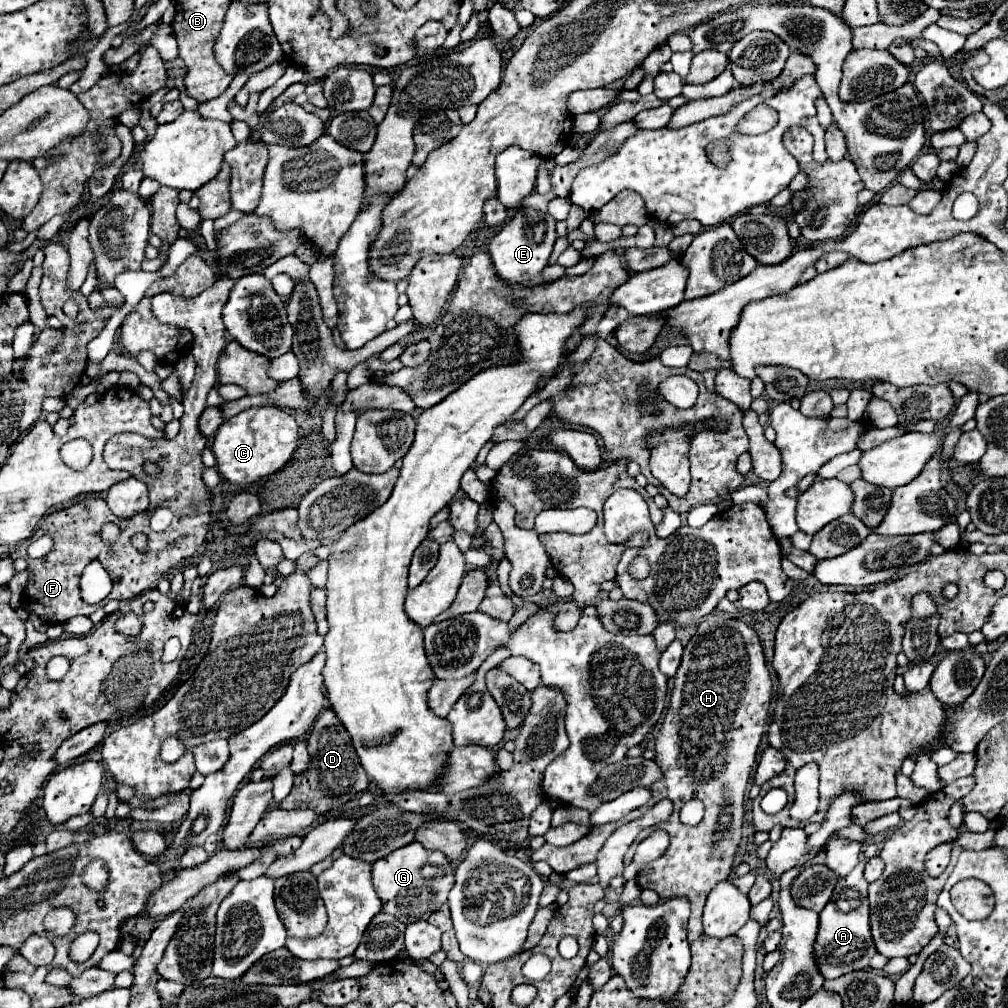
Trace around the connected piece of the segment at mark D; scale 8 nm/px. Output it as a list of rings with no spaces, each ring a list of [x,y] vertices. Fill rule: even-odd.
[[[325,710],[317,720],[315,726],[311,730],[311,736],[307,740],[309,746],[309,768],[299,776],[295,776],[295,784],[293,790],[289,792],[289,796],[279,804],[283,810],[303,810],[309,808],[313,810],[317,816],[323,816],[331,810],[341,808],[343,804],[347,804],[347,800],[335,800],[337,796],[343,794],[359,794],[363,790],[367,790],[369,786],[369,776],[365,774],[357,752],[353,748],[353,742],[349,738],[349,734],[345,732],[345,728],[341,726],[339,718],[331,712]]]

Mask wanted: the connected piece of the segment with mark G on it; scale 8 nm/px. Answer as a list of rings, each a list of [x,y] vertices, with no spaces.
[[[419,842],[407,844],[389,856],[381,858],[371,866],[373,888],[381,898],[381,912],[393,914],[403,924],[411,924],[417,920],[427,920],[431,912],[441,908],[447,902],[447,894],[453,888],[453,868],[445,854],[423,848]]]

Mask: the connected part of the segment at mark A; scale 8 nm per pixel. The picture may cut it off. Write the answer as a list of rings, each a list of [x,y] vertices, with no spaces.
[[[857,864],[851,874],[841,878],[833,890],[833,898],[827,902],[819,916],[819,932],[815,940],[815,962],[825,980],[839,978],[853,970],[865,970],[875,956],[875,946],[869,930],[869,882],[863,878],[863,864]]]

